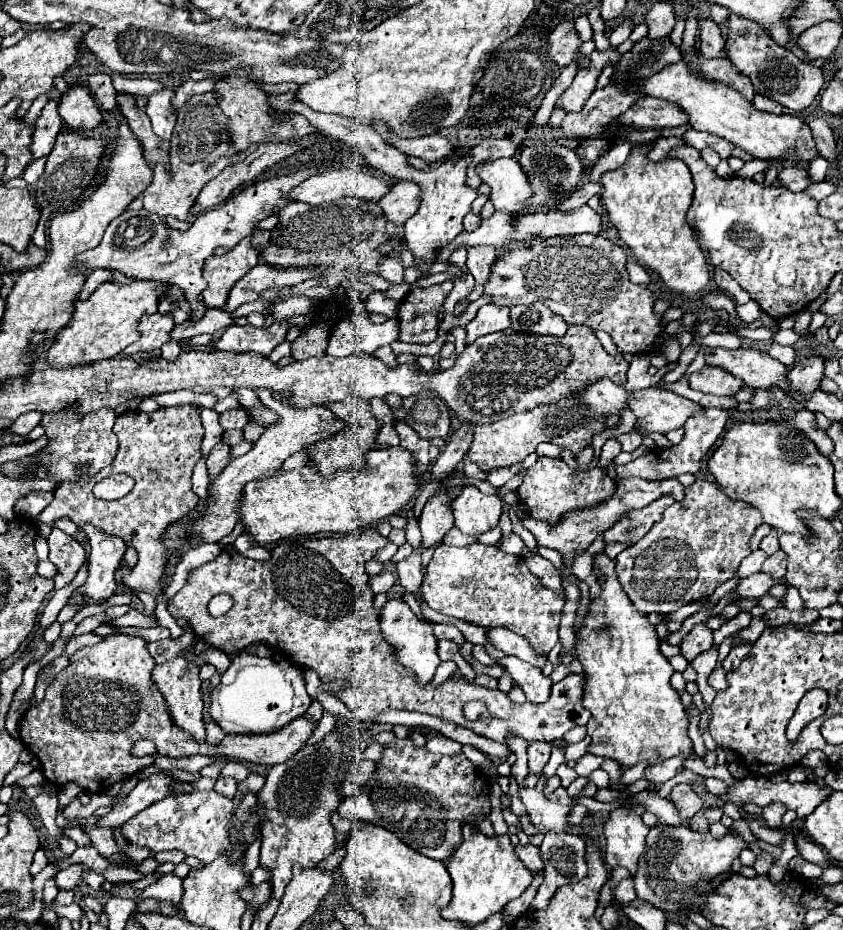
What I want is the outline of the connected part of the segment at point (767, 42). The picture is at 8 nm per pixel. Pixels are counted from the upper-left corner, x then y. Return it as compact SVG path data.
M730 14L728 26L730 28L726 34L726 54L730 62L752 80L758 94L790 108L792 112L800 112L814 102L816 94L824 84L822 68L798 60L790 50L776 44L768 34L762 34L758 26L750 26L750 22L738 18L736 14Z

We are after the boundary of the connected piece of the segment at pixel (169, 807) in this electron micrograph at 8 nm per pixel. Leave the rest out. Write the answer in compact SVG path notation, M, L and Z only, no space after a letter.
M210 790L210 792L188 792L176 794L156 802L154 806L138 812L126 826L120 826L122 836L132 844L146 846L152 852L182 850L186 856L196 856L204 864L212 862L218 852L228 846L226 826L232 818L232 800Z

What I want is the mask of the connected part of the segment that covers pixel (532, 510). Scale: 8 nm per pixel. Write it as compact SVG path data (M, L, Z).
M540 456L538 462L526 470L516 494L532 518L544 520L550 526L554 526L556 522L562 520L562 514L568 514L572 510L596 508L608 498L612 498L612 494L616 494L616 482L600 466L594 466L592 470L582 472L582 470L570 468L564 462L564 458Z

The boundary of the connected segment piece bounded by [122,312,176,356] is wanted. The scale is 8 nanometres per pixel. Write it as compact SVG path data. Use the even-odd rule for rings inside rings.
M146 314L140 318L138 330L140 330L140 340L132 342L130 346L126 346L126 350L122 350L126 356L138 354L138 352L152 352L156 348L160 348L162 344L166 344L170 340L172 328L176 326L174 318L170 314Z

